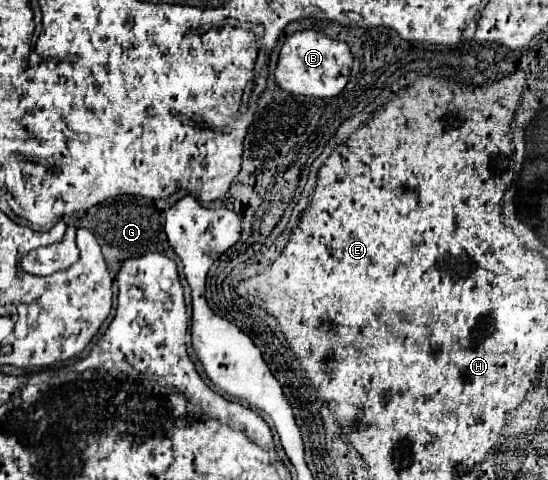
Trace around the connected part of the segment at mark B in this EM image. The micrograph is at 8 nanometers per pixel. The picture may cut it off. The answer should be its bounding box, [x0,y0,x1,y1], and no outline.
[275,30,353,98]

